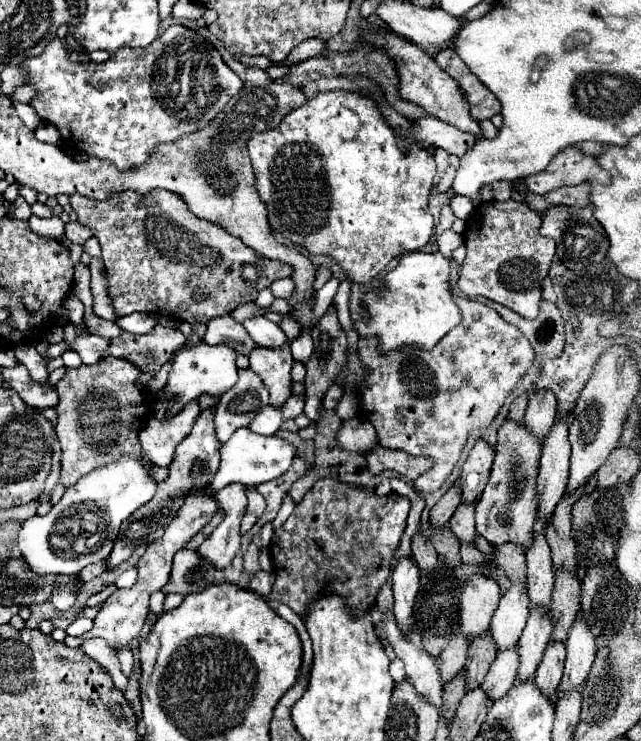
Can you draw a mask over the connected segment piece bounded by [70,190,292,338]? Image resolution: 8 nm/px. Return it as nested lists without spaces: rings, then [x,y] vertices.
[[[152,190],[148,196],[140,192],[120,192],[106,200],[94,200],[80,194],[70,195],[70,206],[78,214],[78,222],[100,240],[102,258],[106,264],[108,296],[114,306],[116,318],[132,312],[146,312],[154,316],[168,316],[176,320],[190,322],[194,332],[202,338],[206,330],[206,320],[214,316],[224,316],[240,304],[254,302],[258,292],[268,288],[272,280],[290,276],[292,268],[268,258],[248,248],[240,238],[228,234],[222,226],[196,218],[186,202],[168,190]]]

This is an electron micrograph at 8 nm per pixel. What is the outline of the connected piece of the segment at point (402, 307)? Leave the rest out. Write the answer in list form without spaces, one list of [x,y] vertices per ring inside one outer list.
[[[410,252],[404,254],[398,266],[386,274],[384,286],[364,296],[366,318],[356,322],[360,338],[378,336],[378,348],[388,352],[406,344],[420,348],[434,348],[434,344],[460,322],[460,312],[452,302],[452,288],[448,284],[450,264],[440,252]]]

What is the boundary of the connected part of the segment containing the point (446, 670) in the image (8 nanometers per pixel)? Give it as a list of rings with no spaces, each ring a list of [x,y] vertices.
[[[456,634],[448,648],[442,650],[442,654],[438,656],[438,664],[440,664],[440,674],[442,674],[442,682],[448,682],[456,676],[456,672],[460,672],[464,668],[466,656],[468,656],[468,638],[464,638],[464,634]]]

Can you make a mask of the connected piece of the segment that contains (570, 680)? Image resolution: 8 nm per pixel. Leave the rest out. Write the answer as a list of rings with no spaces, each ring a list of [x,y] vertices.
[[[580,612],[576,614],[576,622],[572,622],[572,630],[568,630],[568,642],[566,646],[566,668],[558,690],[570,690],[570,688],[582,688],[588,670],[594,662],[594,634],[584,626],[584,618],[580,618]]]

